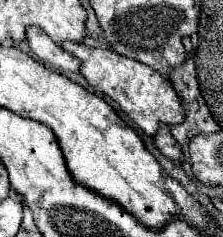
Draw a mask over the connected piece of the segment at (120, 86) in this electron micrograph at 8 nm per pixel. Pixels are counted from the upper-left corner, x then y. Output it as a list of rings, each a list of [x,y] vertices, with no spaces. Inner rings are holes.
[[[63,42],[61,48],[81,60],[79,72],[89,82],[89,86],[95,92],[115,100],[129,116],[129,120],[139,126],[147,136],[153,136],[157,132],[159,122],[171,126],[183,120],[183,106],[177,92],[173,90],[173,84],[153,68],[131,58],[121,58],[119,54],[113,54],[113,50],[91,48],[79,42]]]

